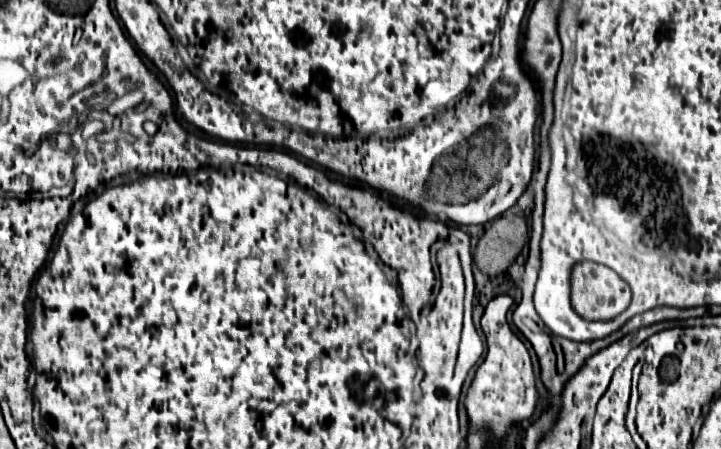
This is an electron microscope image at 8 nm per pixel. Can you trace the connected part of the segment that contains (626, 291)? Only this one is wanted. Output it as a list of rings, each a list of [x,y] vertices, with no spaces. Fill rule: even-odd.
[[[578,264],[572,269],[570,283],[572,306],[586,320],[610,320],[612,316],[624,312],[624,308],[630,304],[632,293],[628,284],[610,268],[600,264]]]

